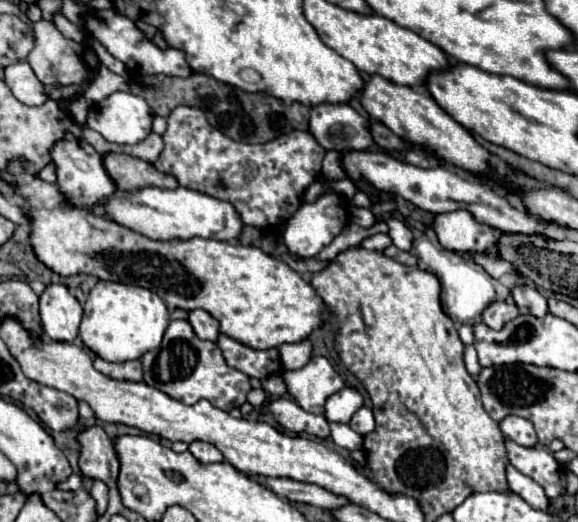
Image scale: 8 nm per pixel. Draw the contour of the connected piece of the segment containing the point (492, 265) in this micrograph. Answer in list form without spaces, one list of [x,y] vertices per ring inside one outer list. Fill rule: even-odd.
[[[466,254],[466,256],[476,260],[480,266],[484,266],[484,270],[488,274],[492,274],[492,278],[500,278],[502,274],[516,274],[516,276],[520,276],[518,270],[506,260],[496,260],[492,256],[482,256],[482,254]]]

